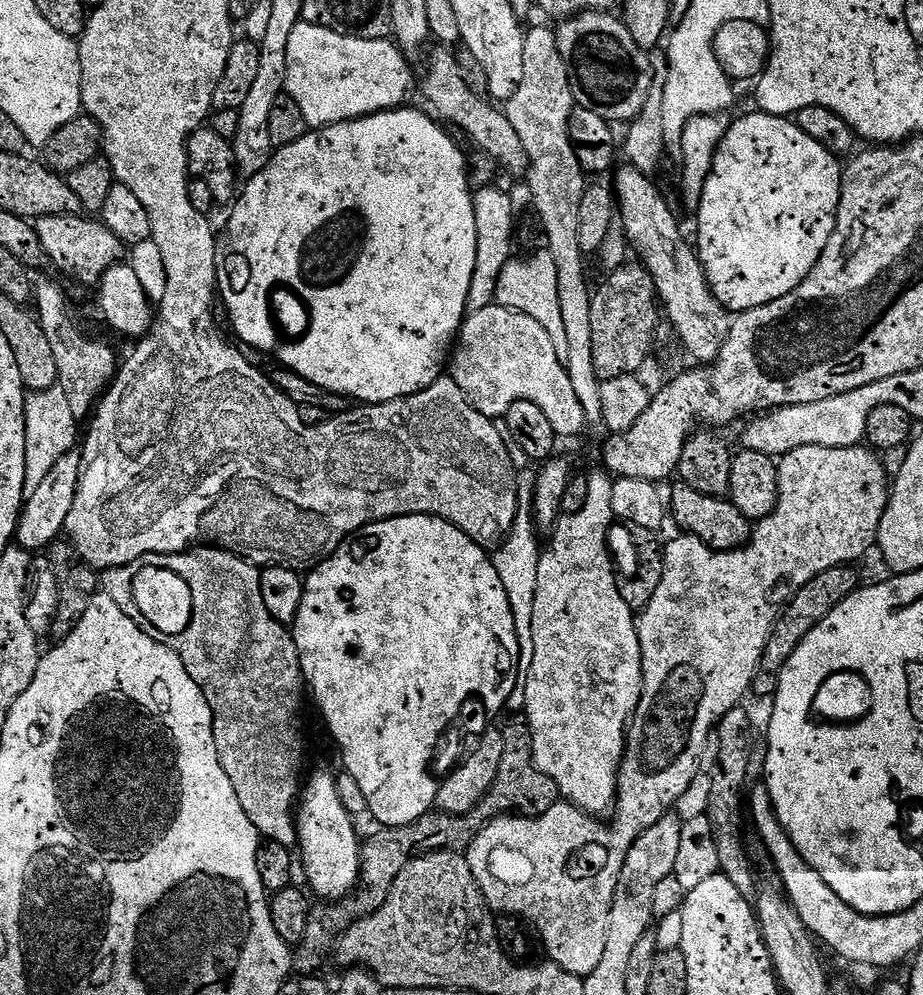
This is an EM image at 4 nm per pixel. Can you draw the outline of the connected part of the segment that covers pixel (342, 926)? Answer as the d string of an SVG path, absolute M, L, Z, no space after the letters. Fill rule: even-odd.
M433 810L427 816L418 818L418 822L410 822L410 826L381 827L377 836L365 839L360 850L360 882L356 891L343 900L325 903L325 908L313 907L306 934L294 952L295 967L304 974L319 973L319 968L335 953L341 934L354 922L374 914L384 905L386 898L390 898L394 878L408 865L409 860L416 860L428 852L443 852L457 847L455 824L458 824L457 817Z

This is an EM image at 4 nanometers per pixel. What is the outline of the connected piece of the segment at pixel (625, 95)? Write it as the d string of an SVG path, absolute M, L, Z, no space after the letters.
M611 11L606 12L579 12L576 16L569 16L559 21L560 28L555 29L556 41L558 42L558 50L562 54L563 60L566 62L566 70L571 82L571 90L573 101L584 109L593 110L594 114L599 114L606 118L609 122L622 122L622 124L631 122L641 113L642 108L646 104L646 97L650 90L650 82L652 81L652 71L650 70L650 62L648 52L642 49L635 42L633 35L630 34L629 28L624 25L623 19L619 15L613 14Z

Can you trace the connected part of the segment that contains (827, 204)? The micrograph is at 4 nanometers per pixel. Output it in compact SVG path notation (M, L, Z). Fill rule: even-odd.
M757 110L757 112L750 113L749 116L742 117L741 120L736 118L731 121L728 133L720 139L720 145L714 154L712 169L706 178L706 190L702 190L700 206L694 212L694 216L696 216L695 250L699 253L701 265L705 270L708 287L713 292L714 298L718 298L718 302L722 302L722 306L728 309L729 313L739 314L746 310L754 310L758 306L766 306L770 302L790 294L790 290L797 288L808 277L810 270L814 270L822 250L826 250L826 246L834 234L836 211L840 205L841 175L841 161L834 154L830 154L830 150L826 150L826 146L818 146L818 142L814 142L814 138L810 138L810 134L803 132L791 119L783 116L771 116L768 112Z

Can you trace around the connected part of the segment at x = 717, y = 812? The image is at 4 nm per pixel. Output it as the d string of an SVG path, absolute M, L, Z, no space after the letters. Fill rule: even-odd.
M742 706L732 708L721 718L714 732L716 740L716 768L710 780L704 815L710 822L714 842L718 846L721 875L730 878L742 898L755 903L758 895L752 864L746 854L742 840L742 792L748 778L752 760L750 720Z

